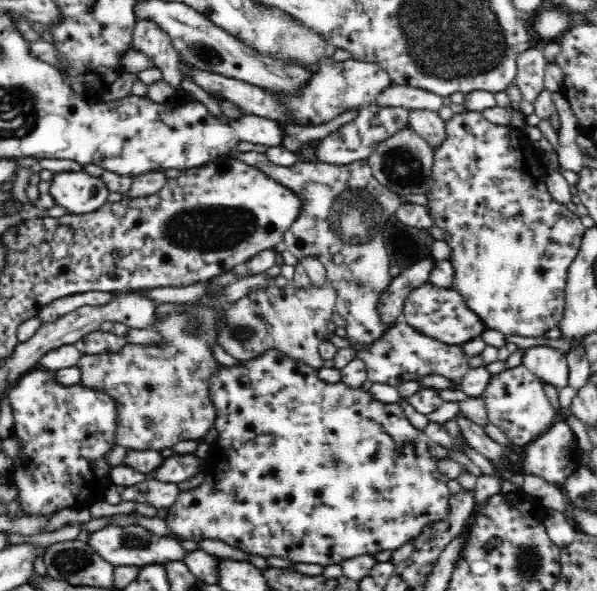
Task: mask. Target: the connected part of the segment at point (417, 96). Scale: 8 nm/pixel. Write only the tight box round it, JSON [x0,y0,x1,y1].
[376,84,444,113]

